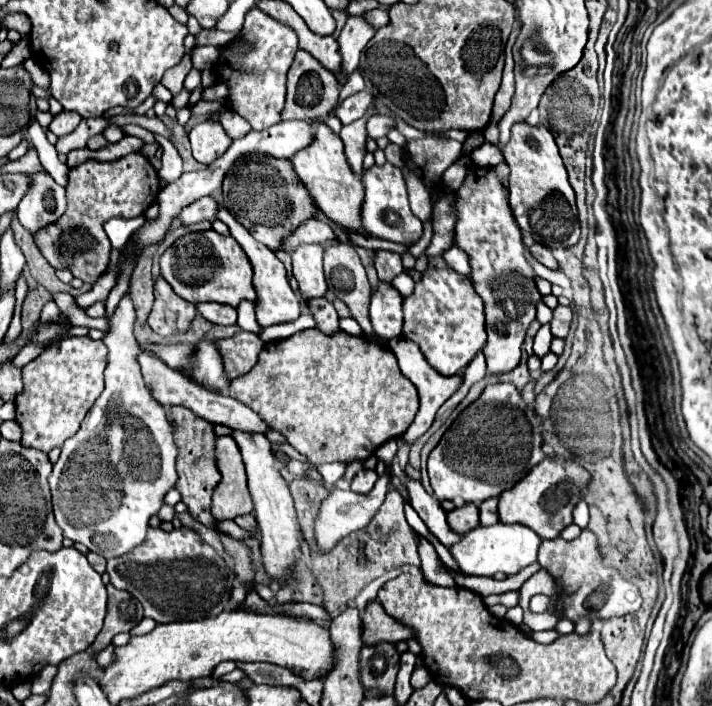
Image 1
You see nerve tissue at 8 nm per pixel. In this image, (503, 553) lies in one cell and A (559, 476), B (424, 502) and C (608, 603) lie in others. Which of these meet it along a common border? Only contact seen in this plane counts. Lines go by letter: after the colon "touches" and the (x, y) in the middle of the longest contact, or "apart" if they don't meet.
A: touches (523, 525)
B: touches (456, 542)
C: touches (538, 550)

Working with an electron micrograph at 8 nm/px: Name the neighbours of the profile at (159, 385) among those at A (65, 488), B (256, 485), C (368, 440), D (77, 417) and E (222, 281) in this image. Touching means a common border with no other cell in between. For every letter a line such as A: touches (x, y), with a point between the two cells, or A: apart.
A: touches (144, 382)
B: touches (246, 432)
C: touches (250, 408)
D: apart
E: apart

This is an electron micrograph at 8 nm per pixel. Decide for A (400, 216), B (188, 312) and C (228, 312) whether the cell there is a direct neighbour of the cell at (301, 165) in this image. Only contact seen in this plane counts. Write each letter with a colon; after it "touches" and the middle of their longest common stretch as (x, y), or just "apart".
A: touches (361, 205)
B: apart
C: apart

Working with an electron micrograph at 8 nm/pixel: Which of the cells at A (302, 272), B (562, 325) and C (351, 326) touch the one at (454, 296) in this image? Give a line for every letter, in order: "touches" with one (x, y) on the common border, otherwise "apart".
A: apart
B: apart
C: apart

